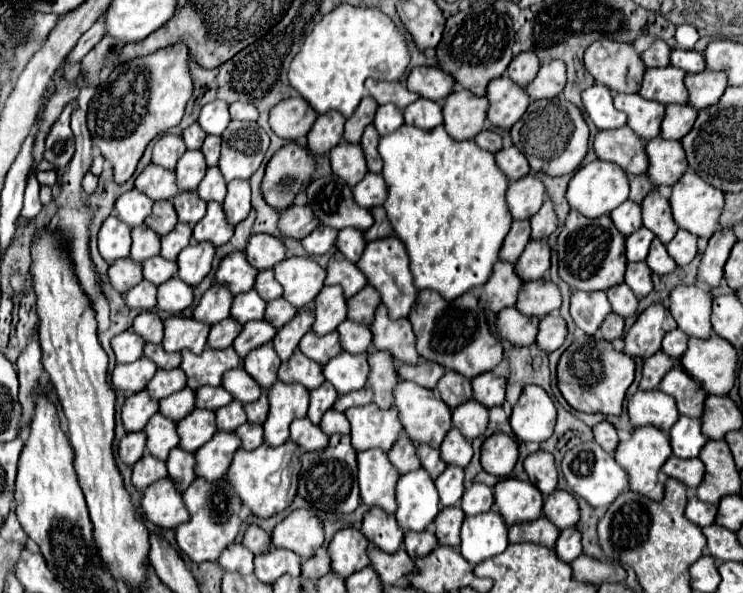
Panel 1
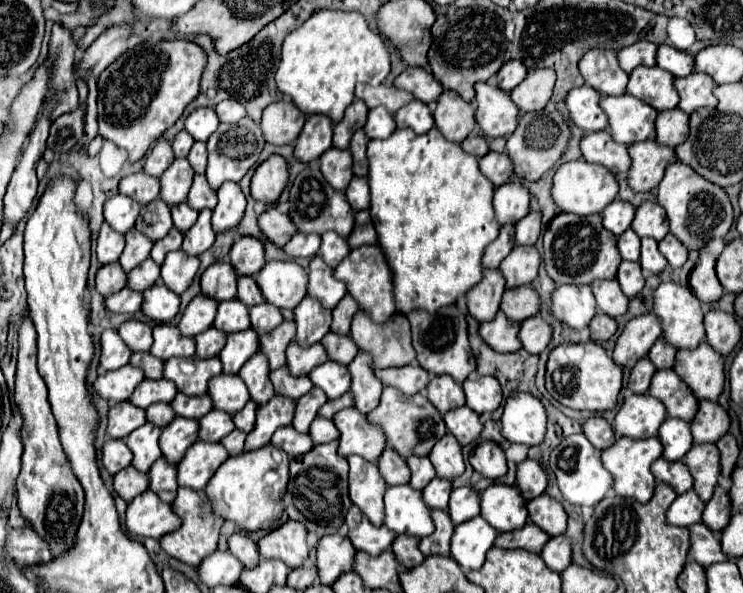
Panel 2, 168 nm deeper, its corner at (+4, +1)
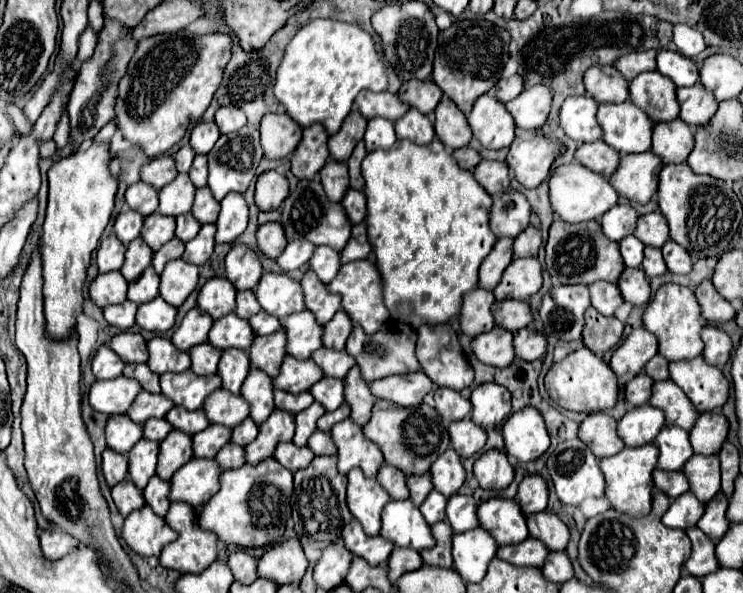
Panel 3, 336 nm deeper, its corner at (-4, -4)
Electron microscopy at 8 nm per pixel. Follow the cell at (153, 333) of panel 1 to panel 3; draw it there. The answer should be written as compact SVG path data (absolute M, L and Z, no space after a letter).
M123 331L109 341L111 349L125 363L145 363L147 361L147 341L139 333Z

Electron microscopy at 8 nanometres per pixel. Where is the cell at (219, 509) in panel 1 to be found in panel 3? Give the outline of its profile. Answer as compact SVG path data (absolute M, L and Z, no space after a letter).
M183 501L171 503L169 513L165 515L165 521L167 521L167 525L171 525L179 533L179 537L173 543L163 547L163 551L159 555L159 561L163 567L175 569L179 573L203 573L203 569L207 569L213 561L217 561L217 541L219 539L215 537L215 533L203 531L199 527L191 505L183 505Z

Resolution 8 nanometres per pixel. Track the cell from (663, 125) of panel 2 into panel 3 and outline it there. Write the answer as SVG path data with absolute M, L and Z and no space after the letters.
M681 121L657 123L653 129L653 147L665 163L683 163L693 149L693 129Z

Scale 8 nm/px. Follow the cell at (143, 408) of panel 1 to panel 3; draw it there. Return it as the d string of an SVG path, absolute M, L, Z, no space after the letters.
M127 415L109 417L105 427L107 445L119 453L127 453L143 437L141 431L143 431L143 425L131 421Z

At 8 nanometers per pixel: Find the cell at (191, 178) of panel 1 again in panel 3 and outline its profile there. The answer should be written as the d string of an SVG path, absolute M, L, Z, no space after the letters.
M179 173L169 185L165 185L159 191L159 213L179 217L191 211L193 195L195 195L195 185L191 185L189 175Z

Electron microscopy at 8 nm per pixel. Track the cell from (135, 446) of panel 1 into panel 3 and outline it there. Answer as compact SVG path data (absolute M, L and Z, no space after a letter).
M105 449L105 453L103 453L103 475L107 479L107 485L115 487L119 481L123 481L127 477L127 457L113 451L113 449Z

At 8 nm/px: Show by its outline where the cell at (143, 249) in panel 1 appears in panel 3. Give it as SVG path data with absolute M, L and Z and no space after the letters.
M141 237L133 239L129 245L127 245L127 253L125 253L125 263L121 267L121 273L127 281L133 281L137 279L143 269L147 269L151 265L151 259L153 259L153 251L151 247L147 247L143 243Z

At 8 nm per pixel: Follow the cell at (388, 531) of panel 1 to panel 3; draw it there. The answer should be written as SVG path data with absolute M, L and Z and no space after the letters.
M355 519L349 525L345 525L343 541L345 541L347 549L351 549L353 555L363 557L365 561L369 561L369 565L379 565L379 563L387 561L395 547L395 545L391 545L391 541L387 541L381 535L369 537L363 531L363 527L359 525L359 521L355 521Z

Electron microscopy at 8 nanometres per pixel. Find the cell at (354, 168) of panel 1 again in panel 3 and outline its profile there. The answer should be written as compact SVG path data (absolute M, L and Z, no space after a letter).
M329 159L327 165L319 171L321 183L325 187L325 193L331 201L341 201L349 189L349 173L347 163Z

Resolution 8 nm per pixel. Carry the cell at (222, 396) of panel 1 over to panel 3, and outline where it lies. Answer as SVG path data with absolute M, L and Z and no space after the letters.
M173 407L165 419L175 427L175 429L181 429L185 433L199 433L203 431L205 427L209 427L209 419L207 415L203 413L203 409L197 409L197 411L189 411L189 409L179 409L179 407Z

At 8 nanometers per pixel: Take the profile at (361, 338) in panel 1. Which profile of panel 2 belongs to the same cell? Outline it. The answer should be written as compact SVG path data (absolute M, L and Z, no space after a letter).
M333 332L323 336L321 344L327 352L327 358L333 362L339 362L343 366L347 366L359 352L359 348L355 348L355 342L351 340L351 336L335 336Z

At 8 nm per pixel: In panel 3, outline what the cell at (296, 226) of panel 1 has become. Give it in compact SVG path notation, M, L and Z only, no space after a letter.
M275 221L275 223L265 223L259 227L257 243L259 243L259 249L267 257L277 259L283 253L283 249L287 247L287 237L283 233L283 227Z

